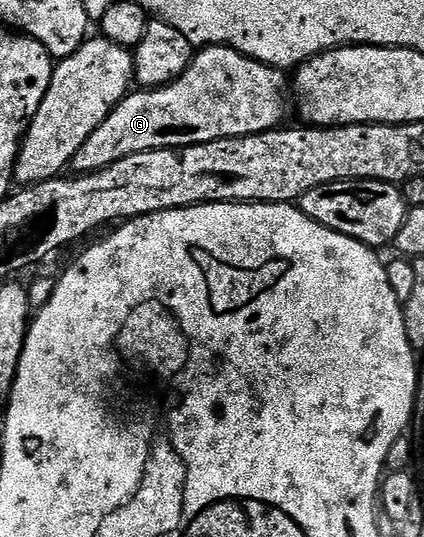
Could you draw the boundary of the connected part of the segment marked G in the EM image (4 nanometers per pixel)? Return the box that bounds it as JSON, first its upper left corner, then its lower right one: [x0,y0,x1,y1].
[70,44,288,173]

